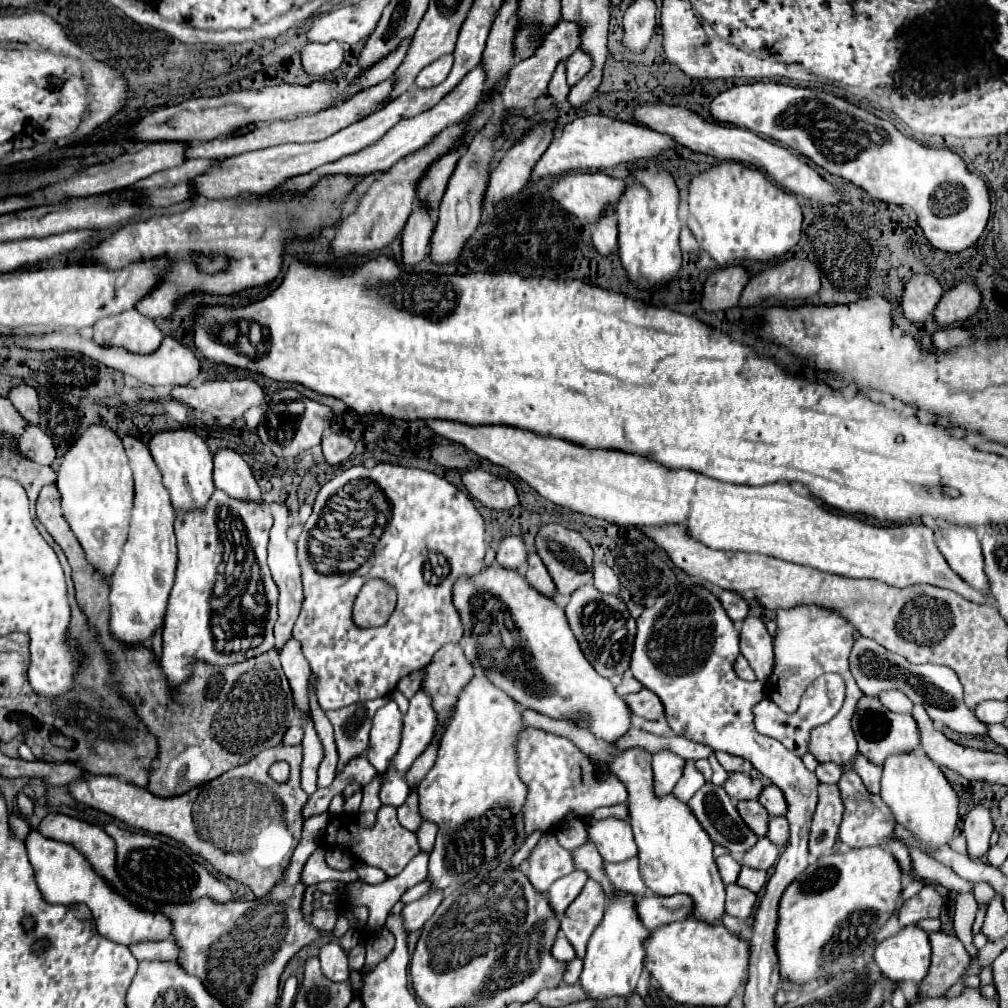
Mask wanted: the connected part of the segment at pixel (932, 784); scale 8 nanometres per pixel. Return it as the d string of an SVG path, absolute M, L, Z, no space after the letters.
M894 753L886 757L882 765L882 801L890 807L892 815L900 825L910 829L924 845L940 847L952 841L954 831L958 827L958 795L946 781L944 773L934 765L924 753Z

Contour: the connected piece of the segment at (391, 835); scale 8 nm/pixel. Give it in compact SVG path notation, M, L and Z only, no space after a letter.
M390 805L380 807L380 811L376 813L376 823L372 827L360 827L356 817L350 817L350 815L332 817L328 827L326 827L326 833L322 837L322 845L326 845L326 847L346 847L360 861L364 861L370 867L378 867L388 875L400 873L408 865L408 861L420 851L416 835L412 831L404 829L398 823L396 807L390 807Z

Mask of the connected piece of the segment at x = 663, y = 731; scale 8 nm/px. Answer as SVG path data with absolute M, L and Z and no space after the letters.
M644 721L644 723L642 723L642 729L654 733L654 735L664 735L664 737L672 735L672 731L670 731L670 727L666 725L666 721Z

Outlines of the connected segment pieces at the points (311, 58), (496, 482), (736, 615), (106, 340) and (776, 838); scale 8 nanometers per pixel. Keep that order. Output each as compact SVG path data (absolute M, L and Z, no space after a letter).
M338 41L330 43L308 43L302 49L302 65L306 73L322 79L332 75L344 61L344 51Z
M482 469L462 473L462 483L468 493L490 509L510 509L518 505L518 495L508 479L494 477Z
M722 591L720 595L720 601L722 601L722 607L726 609L728 617L734 621L734 623L740 623L746 619L748 615L748 603L742 599L742 595L734 593L734 591Z
M128 309L94 323L94 341L104 347L124 347L134 353L152 353L164 339L164 333L152 319Z
M770 817L770 825L768 825L768 839L778 845L784 847L788 843L790 831L788 831L788 821L786 817Z

